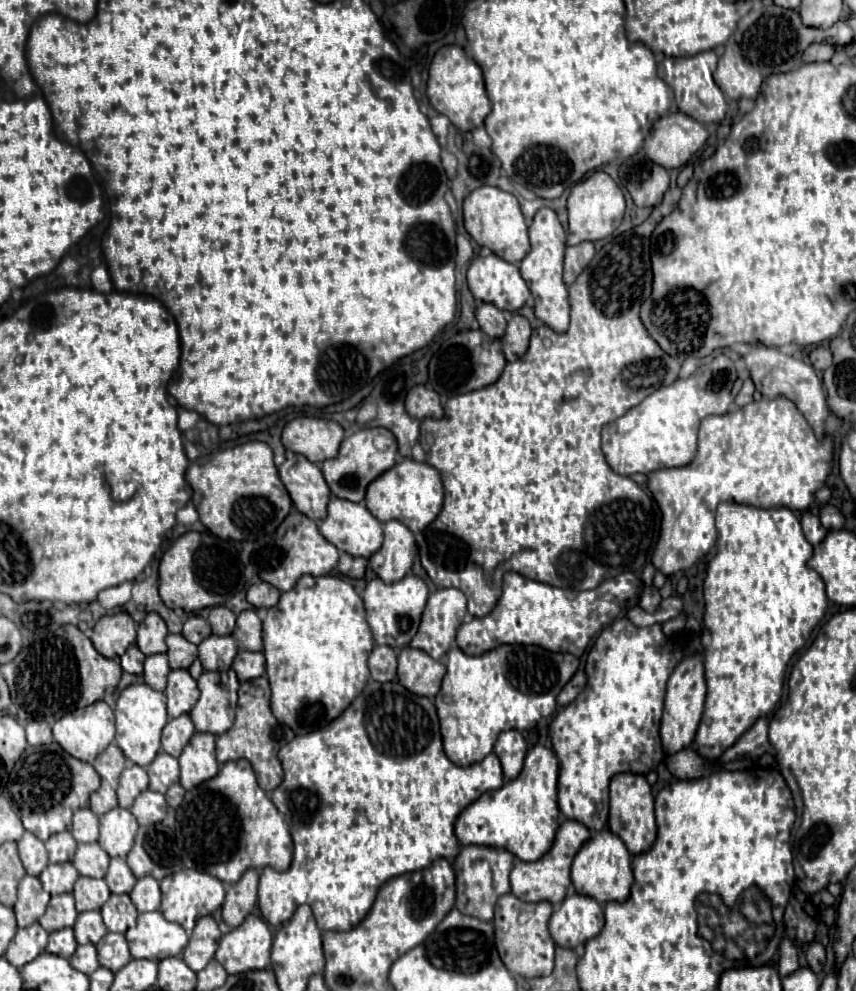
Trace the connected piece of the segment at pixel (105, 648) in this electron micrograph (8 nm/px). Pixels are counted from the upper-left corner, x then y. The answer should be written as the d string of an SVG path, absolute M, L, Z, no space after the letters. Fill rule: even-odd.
M105 614L93 626L91 642L99 654L105 658L119 658L125 650L135 644L135 622L129 614Z

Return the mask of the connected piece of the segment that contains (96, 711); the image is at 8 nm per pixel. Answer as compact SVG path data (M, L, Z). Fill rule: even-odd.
M99 700L99 702L95 702L95 704L87 706L87 708L79 708L75 712L69 712L69 714L65 714L63 718L59 718L53 724L53 738L71 756L75 756L75 758L79 758L83 762L93 762L95 756L101 754L115 738L113 710L105 702Z

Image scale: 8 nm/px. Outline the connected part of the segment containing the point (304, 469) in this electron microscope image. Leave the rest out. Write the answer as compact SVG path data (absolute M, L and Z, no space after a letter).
M287 454L287 460L279 466L279 478L301 514L311 520L327 516L329 486L317 464L301 454Z

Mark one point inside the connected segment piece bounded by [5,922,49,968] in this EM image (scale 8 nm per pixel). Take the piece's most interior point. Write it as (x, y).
(29, 942)

